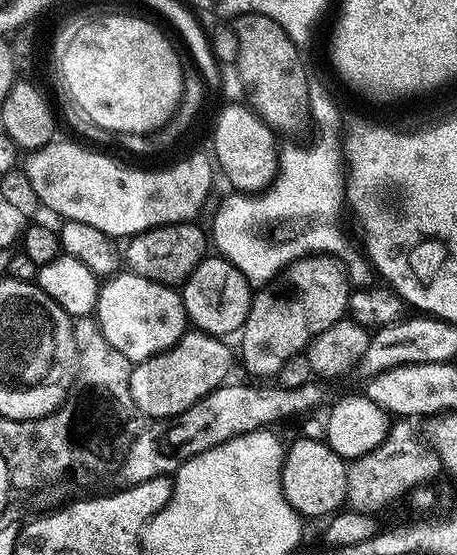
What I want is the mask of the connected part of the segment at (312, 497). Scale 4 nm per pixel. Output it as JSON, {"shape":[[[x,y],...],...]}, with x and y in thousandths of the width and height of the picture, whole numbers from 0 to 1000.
{"shape":[[[648,789],[641,800],[632,798],[621,818],[621,845],[613,850],[613,867],[621,895],[630,899],[639,917],[665,933],[674,930],[724,932],[755,914],[761,899],[761,836],[746,822],[731,818],[731,811],[718,805],[709,793]]]}

